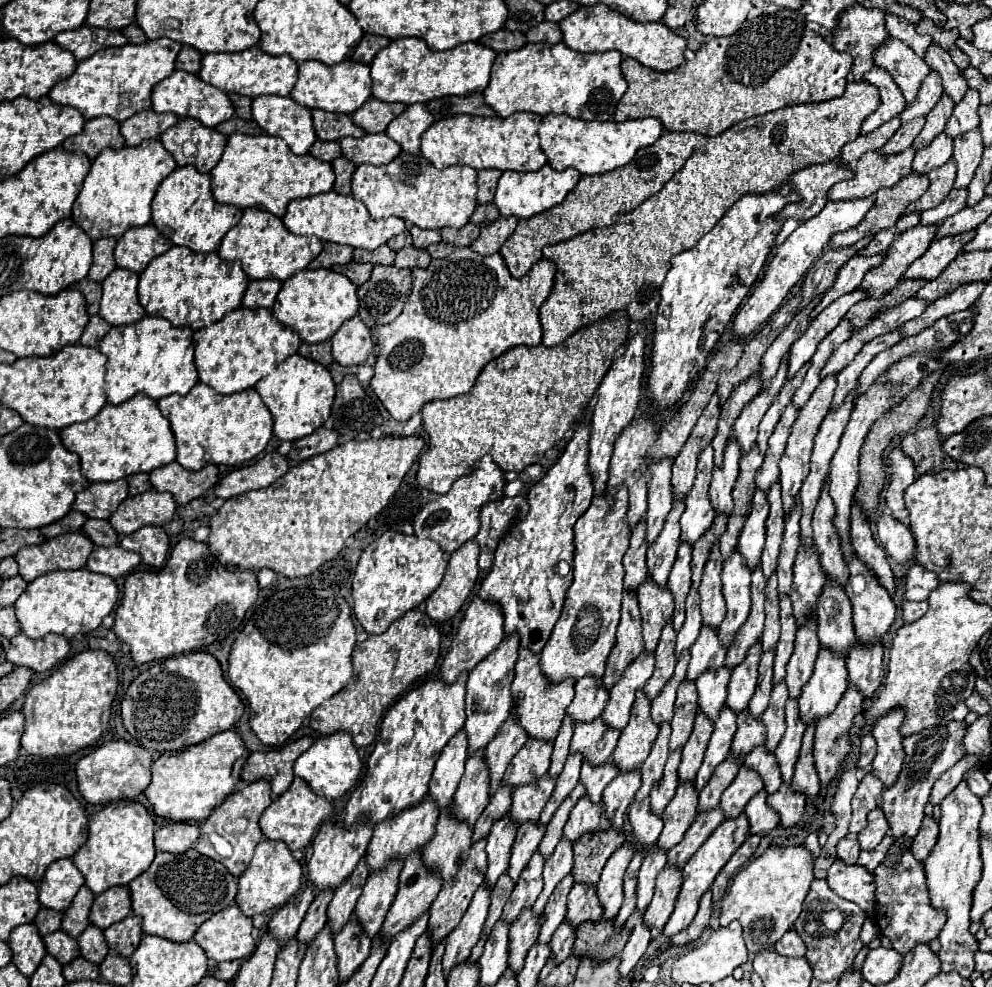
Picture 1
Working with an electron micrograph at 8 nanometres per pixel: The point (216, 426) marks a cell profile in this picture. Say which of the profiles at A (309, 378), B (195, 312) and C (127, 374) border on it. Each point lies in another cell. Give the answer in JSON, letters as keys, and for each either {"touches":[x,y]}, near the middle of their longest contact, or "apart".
{"A":{"touches":[267,408]},"B":"apart","C":{"touches":[177,393]}}

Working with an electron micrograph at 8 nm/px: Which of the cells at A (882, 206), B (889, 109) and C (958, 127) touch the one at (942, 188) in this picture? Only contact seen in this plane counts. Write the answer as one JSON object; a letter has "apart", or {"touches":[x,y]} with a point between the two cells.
{"A":{"touches":[920,196]},"B":"apart","C":"apart"}

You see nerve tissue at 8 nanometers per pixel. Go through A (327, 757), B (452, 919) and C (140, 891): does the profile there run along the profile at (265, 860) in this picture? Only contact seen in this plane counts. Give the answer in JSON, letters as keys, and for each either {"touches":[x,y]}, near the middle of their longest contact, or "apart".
{"A":"apart","B":"apart","C":{"touches":[237,890]}}

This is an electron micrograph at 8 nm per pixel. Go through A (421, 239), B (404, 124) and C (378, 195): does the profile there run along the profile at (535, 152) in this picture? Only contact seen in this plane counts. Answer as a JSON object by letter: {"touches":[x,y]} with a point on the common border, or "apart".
{"A":"apart","B":{"touches":[421,137]},"C":{"touches":[446,166]}}

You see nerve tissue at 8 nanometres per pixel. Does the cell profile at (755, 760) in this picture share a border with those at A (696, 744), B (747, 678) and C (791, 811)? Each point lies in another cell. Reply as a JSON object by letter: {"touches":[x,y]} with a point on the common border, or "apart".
{"A":"apart","B":"apart","C":{"touches":[775,792]}}

